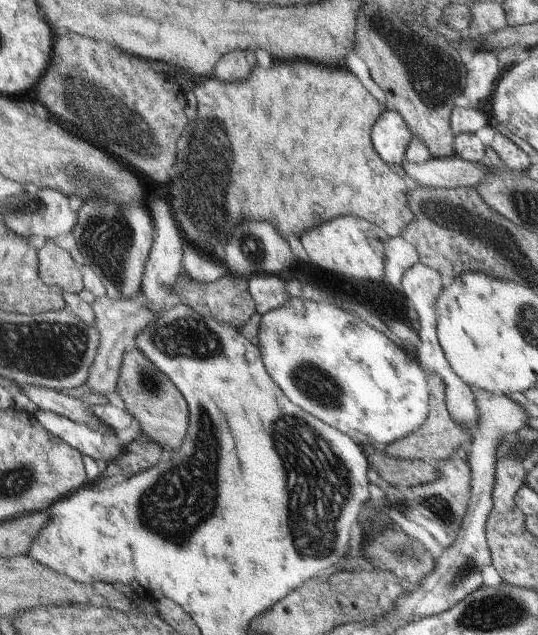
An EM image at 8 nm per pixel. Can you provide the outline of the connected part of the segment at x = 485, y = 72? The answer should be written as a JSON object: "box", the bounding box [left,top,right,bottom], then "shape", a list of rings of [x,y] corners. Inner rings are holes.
{"box":[462,51,501,109],"shape":[[[475,51],[473,68],[467,68],[467,82],[465,81],[465,88],[462,92],[469,100],[469,107],[477,109],[481,102],[492,97],[501,73],[497,52]]]}

